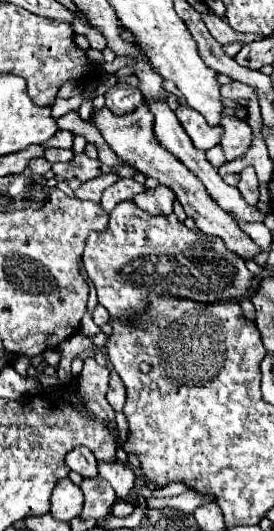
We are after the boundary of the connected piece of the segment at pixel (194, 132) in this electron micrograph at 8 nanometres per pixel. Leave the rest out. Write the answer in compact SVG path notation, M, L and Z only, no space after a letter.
M178 107L176 109L176 117L182 123L184 131L188 133L188 137L192 139L196 149L208 151L212 147L216 147L220 143L222 137L222 129L220 127L212 127L204 121L204 117L200 117L200 113L196 113L194 109L188 107Z

